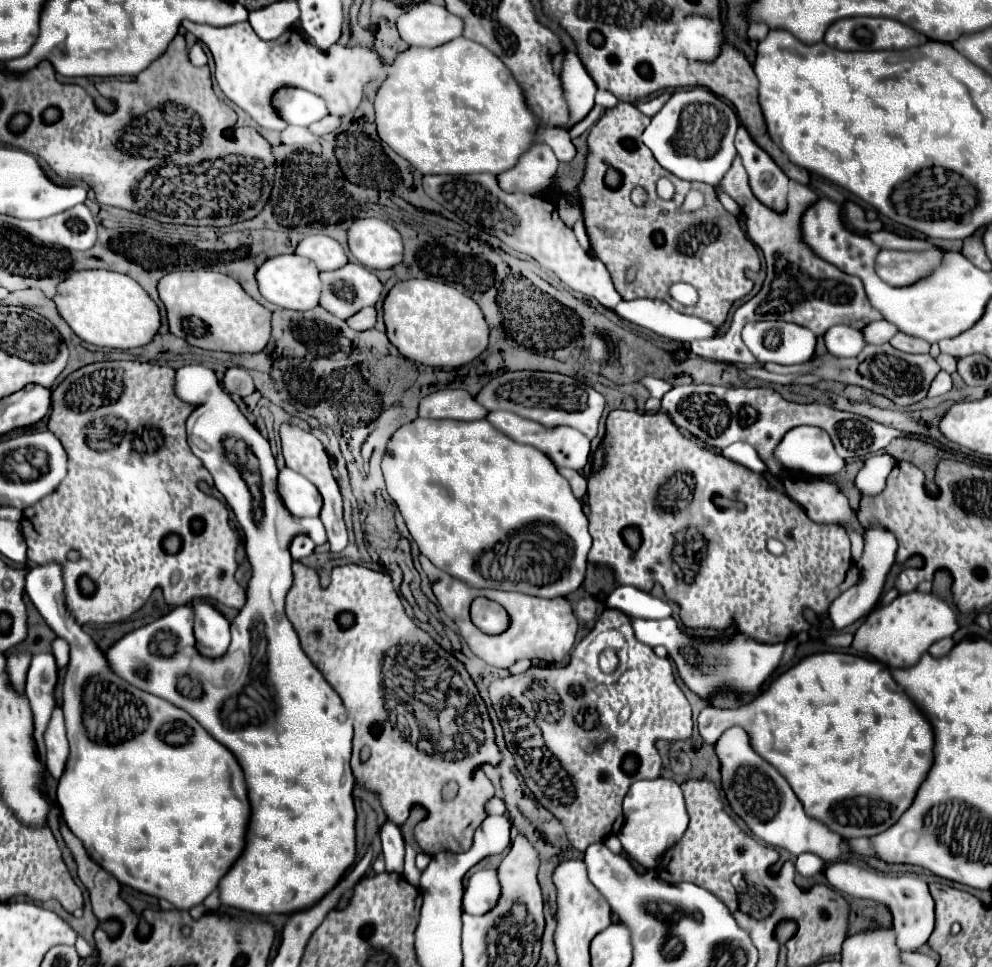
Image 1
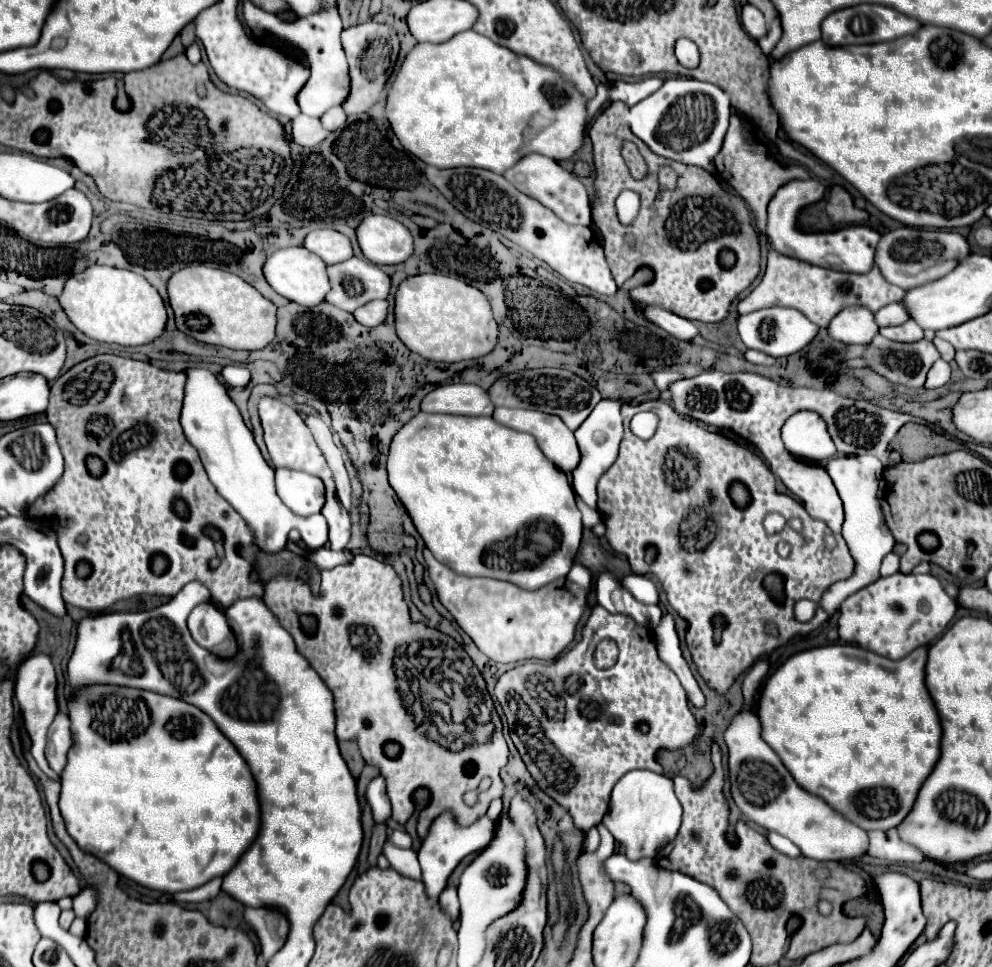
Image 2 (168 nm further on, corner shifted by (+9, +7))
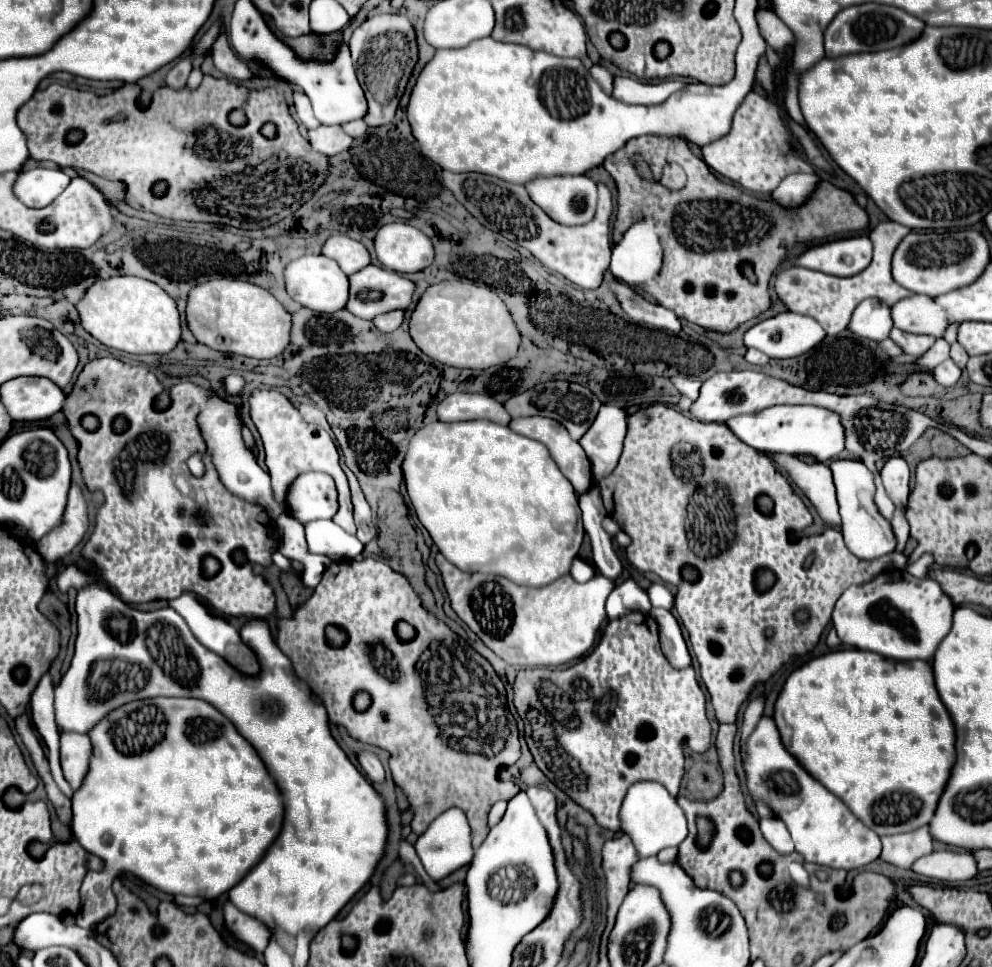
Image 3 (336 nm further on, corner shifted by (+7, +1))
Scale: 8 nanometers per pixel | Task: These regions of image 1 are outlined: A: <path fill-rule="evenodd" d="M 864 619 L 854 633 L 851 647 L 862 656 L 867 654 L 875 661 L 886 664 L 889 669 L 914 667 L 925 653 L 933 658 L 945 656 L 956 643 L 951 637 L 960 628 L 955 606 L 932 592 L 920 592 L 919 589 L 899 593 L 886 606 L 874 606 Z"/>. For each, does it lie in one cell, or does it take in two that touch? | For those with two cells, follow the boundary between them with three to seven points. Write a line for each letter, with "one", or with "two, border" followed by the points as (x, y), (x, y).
A: two, border (950, 637), (943, 637), (935, 641), (926, 652)

